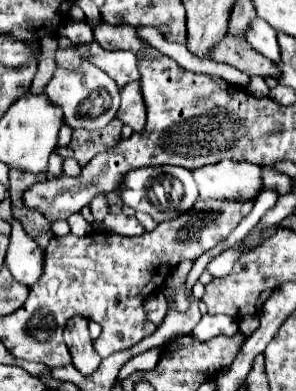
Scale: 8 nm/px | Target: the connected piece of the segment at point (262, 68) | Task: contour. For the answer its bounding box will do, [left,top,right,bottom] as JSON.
[210,35,280,77]

